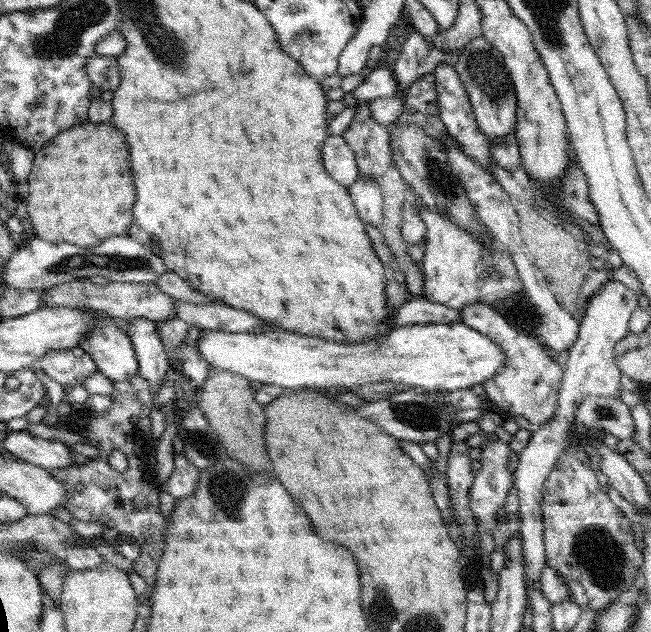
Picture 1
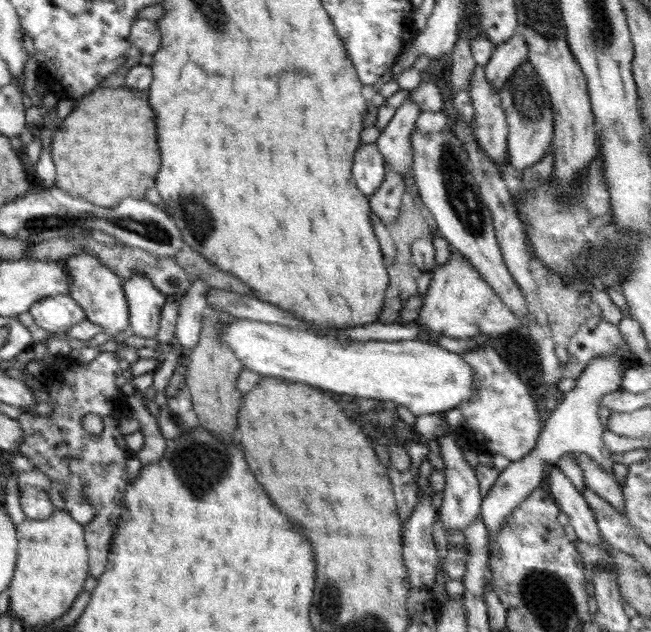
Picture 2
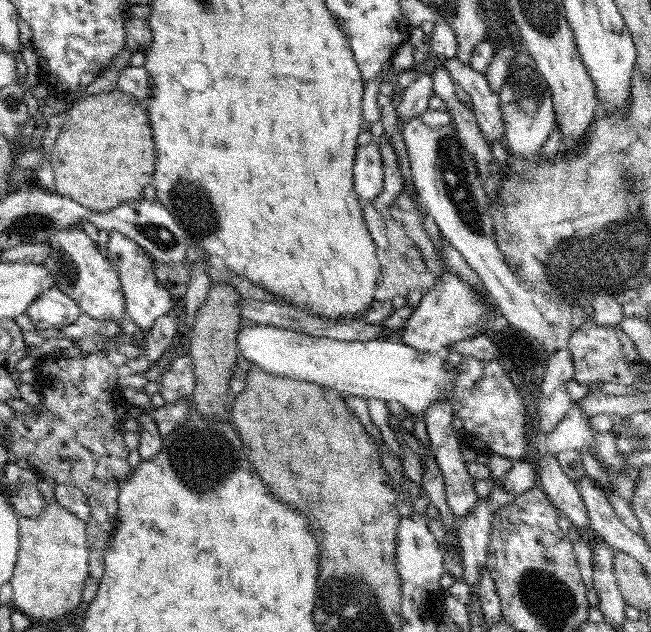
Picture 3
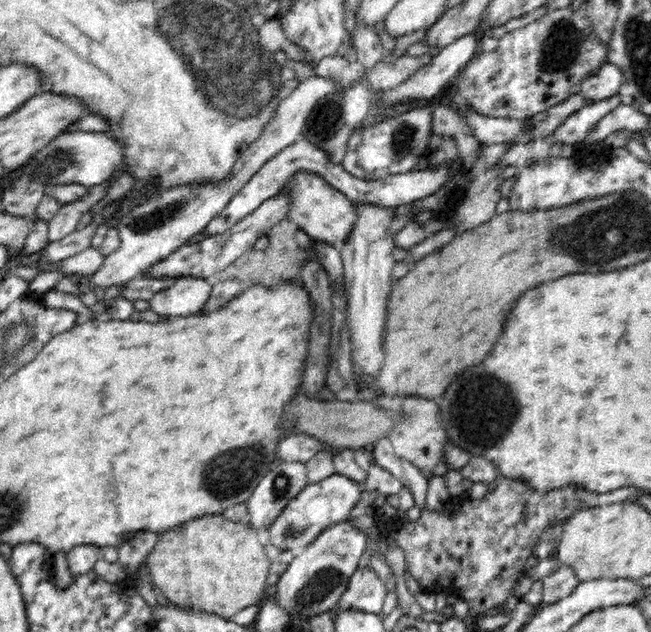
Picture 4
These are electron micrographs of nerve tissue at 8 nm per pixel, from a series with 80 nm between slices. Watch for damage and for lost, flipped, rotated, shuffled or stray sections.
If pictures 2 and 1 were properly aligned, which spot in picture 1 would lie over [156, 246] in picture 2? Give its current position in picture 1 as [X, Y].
[146, 278]

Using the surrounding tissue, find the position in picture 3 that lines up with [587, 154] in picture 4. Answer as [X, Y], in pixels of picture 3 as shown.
[437, 603]

